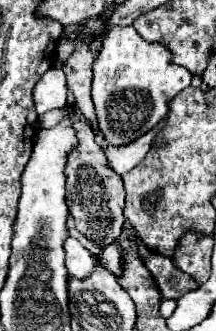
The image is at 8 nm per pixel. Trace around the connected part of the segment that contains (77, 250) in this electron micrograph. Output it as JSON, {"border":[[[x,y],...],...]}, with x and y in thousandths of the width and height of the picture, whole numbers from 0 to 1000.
{"border":[[[352,719],[296,725],[296,761],[306,761],[306,810],[324,834],[398,840],[398,828],[417,828],[417,816],[435,810],[417,761]]]}

